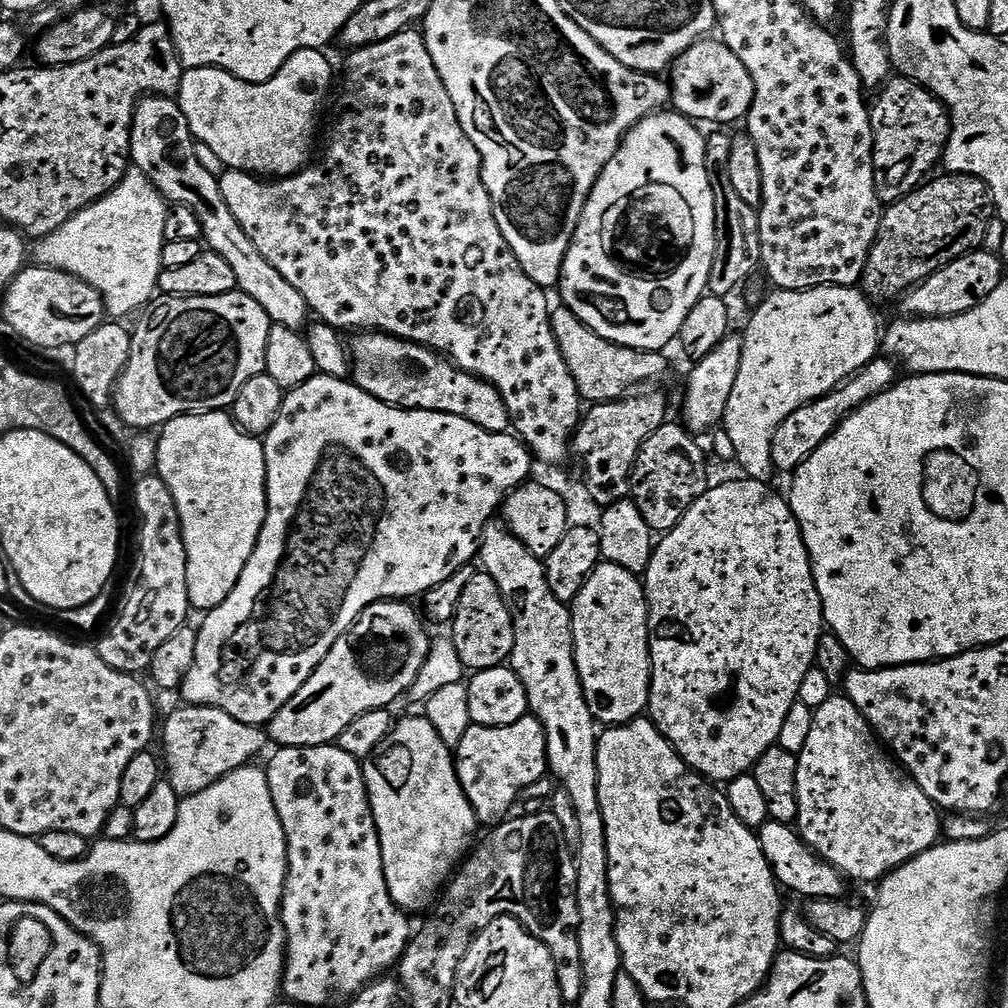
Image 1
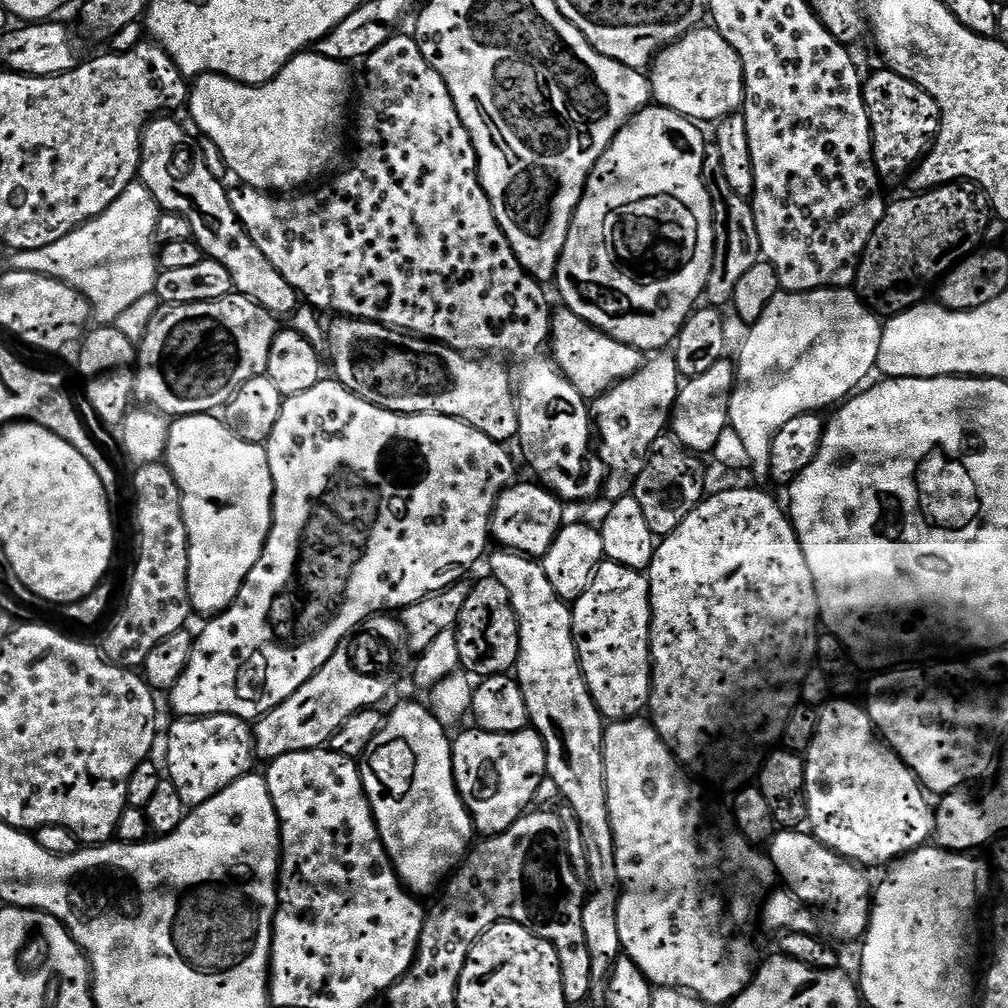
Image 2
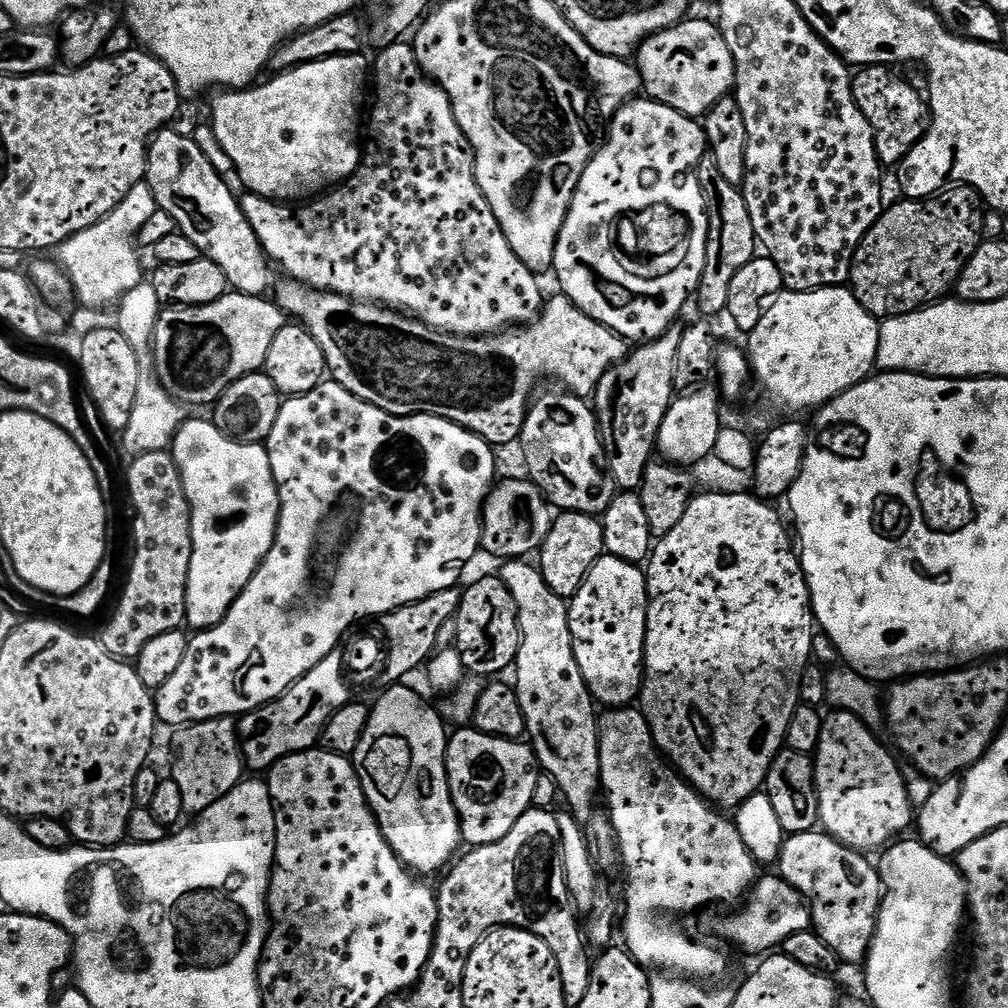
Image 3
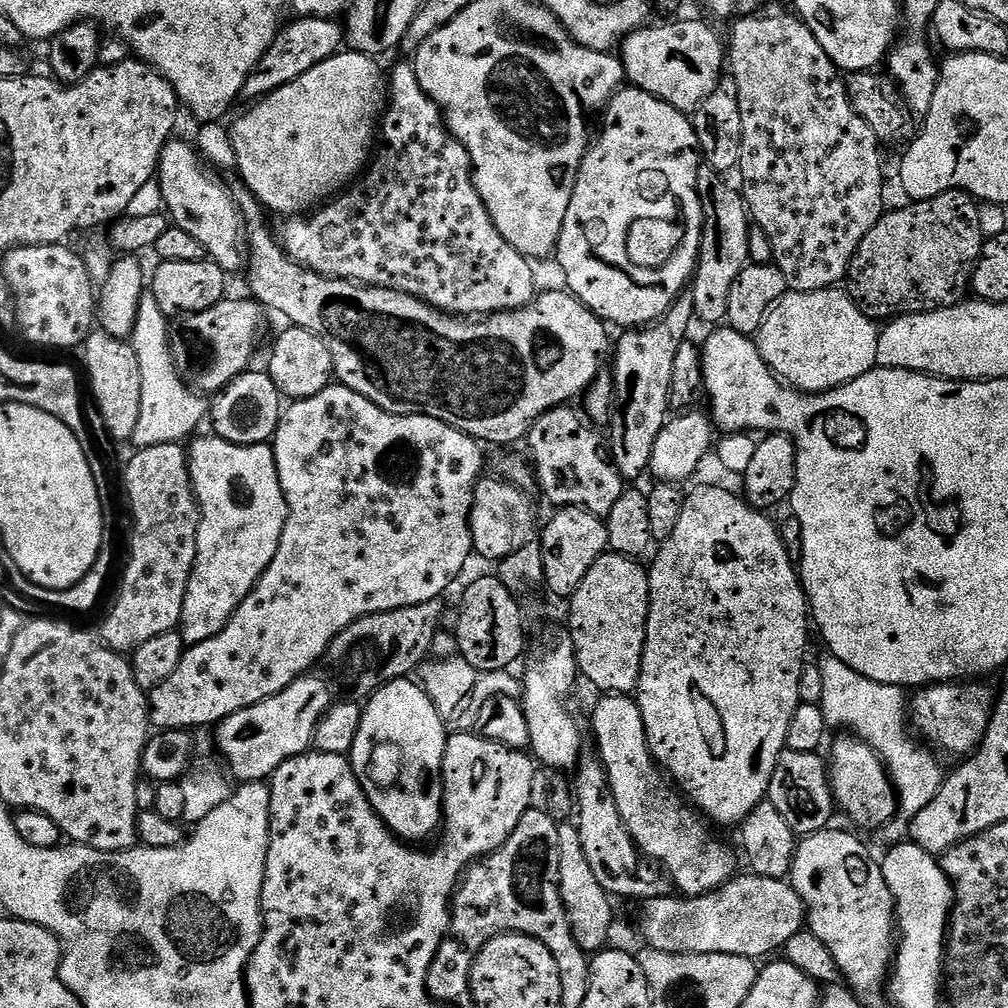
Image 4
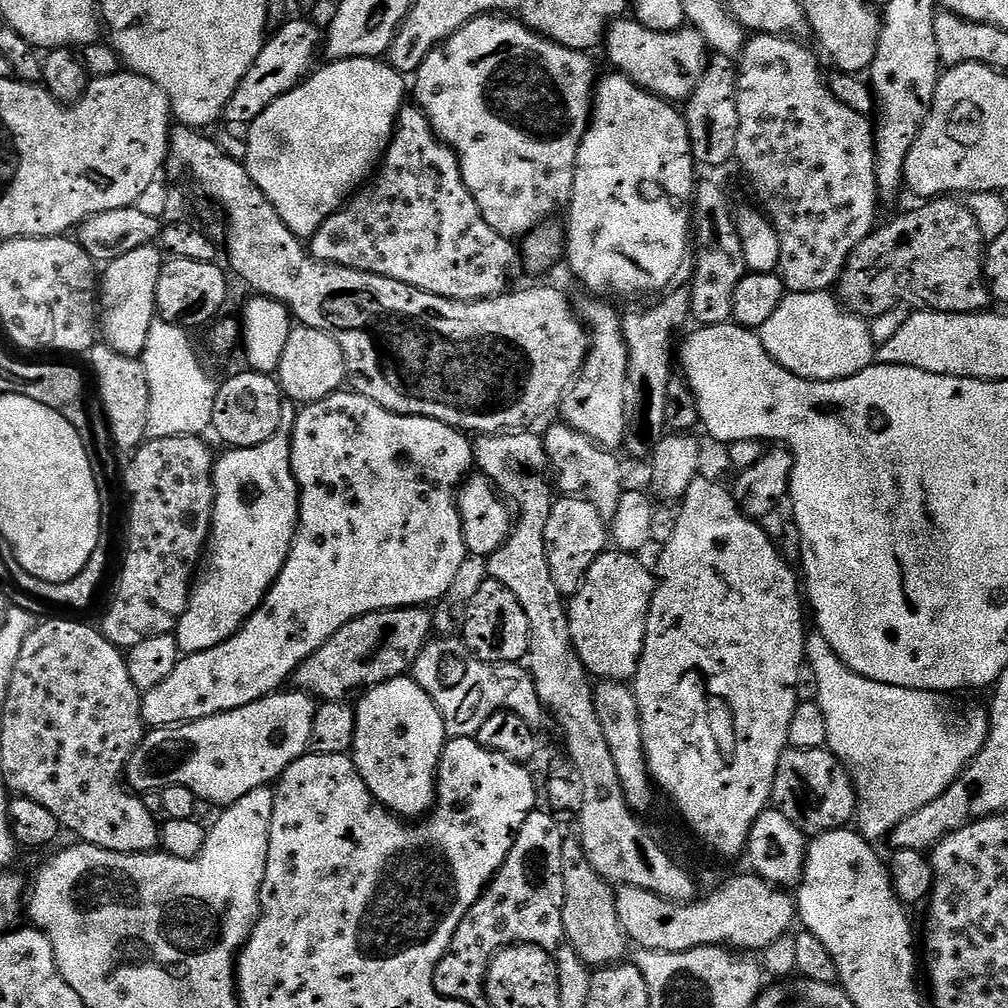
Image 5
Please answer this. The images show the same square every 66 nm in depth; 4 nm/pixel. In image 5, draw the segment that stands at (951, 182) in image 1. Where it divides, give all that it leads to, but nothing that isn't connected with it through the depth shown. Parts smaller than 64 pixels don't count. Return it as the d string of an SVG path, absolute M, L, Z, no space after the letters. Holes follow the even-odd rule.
M932 198L921 208L916 208L913 212L904 212L901 216L893 218L889 224L881 223L872 229L871 234L862 242L858 242L858 246L850 254L850 258L846 262L843 274L840 275L838 281L838 299L840 304L848 311L856 313L863 318L871 318L870 316L884 316L887 312L895 310L899 304L905 304L908 310L923 310L926 312L982 312L993 307L994 301L991 292L988 291L988 282L984 278L984 254L986 251L986 241L982 230L978 226L978 222L974 218L974 214L968 209L967 203L960 204L956 198Z

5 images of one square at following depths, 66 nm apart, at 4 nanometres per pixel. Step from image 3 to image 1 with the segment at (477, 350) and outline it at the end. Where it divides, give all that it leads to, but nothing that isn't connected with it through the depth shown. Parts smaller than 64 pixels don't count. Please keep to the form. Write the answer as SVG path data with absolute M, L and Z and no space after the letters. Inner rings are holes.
M563 306L557 307L558 310L556 312L553 311L551 313L552 318L552 333L556 335L556 341L558 342L558 346L560 347L560 353L562 354L562 358L566 362L566 366L570 370L570 374L574 378L574 382L576 383L576 388L580 392L580 399L581 401L587 402L589 405L594 404L609 404L610 402L614 402L615 400L623 400L625 396L629 395L633 390L640 390L643 389L645 386L643 384L648 384L651 380L660 380L663 378L664 375L668 372L668 360L664 357L665 353L663 351L659 352L643 352L642 350L634 350L633 348L627 348L626 346L618 346L614 342L610 342L606 338L602 338L598 334L594 334L594 330L590 330L588 327L582 323L576 315L572 313L571 310L565 308ZM365 331L350 340L350 376L366 394L395 408L421 408L427 412L454 414L482 426L487 432L508 432L508 411L500 392L491 382L471 376L451 360L420 344L411 344L397 336Z

